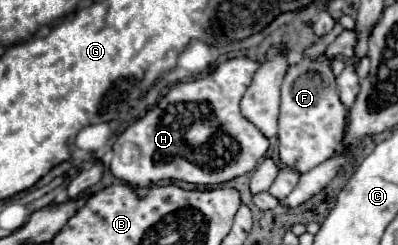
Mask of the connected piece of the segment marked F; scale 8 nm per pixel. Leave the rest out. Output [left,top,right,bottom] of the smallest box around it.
[278,54,344,172]

